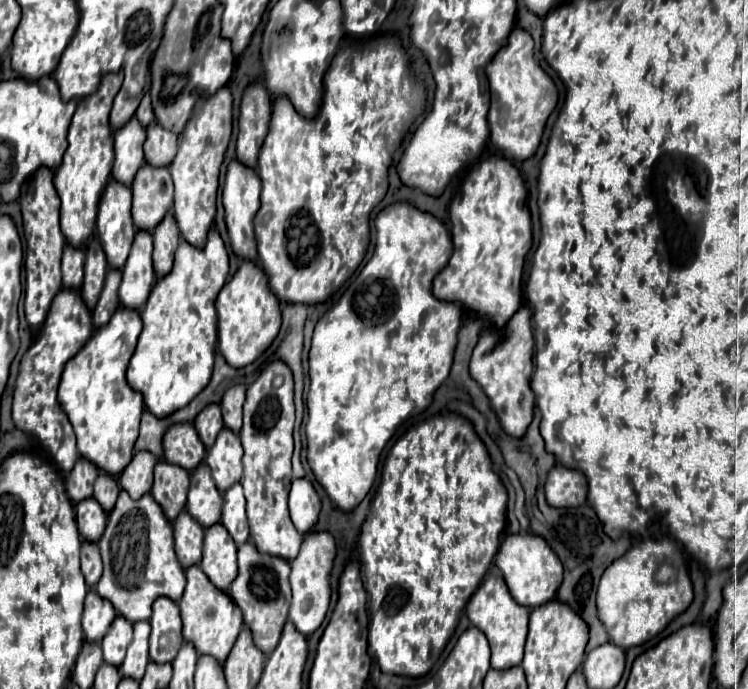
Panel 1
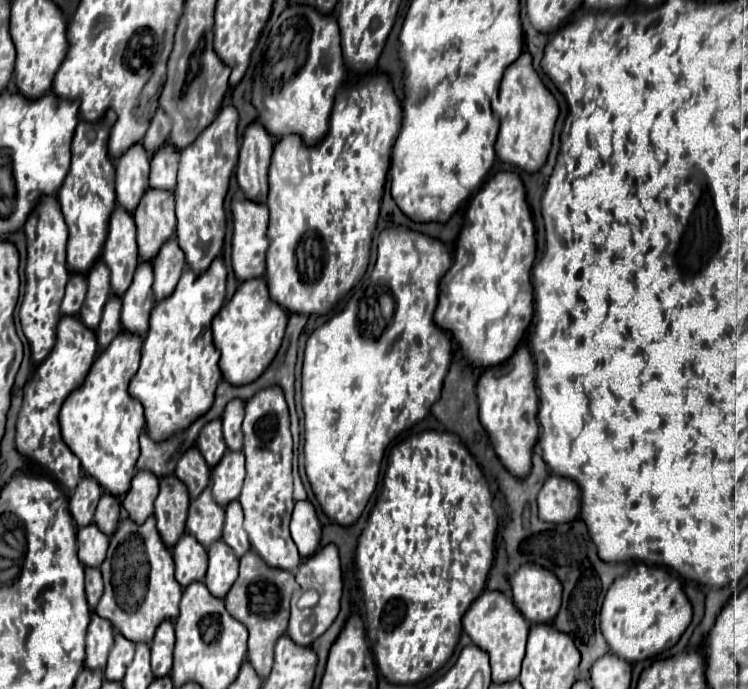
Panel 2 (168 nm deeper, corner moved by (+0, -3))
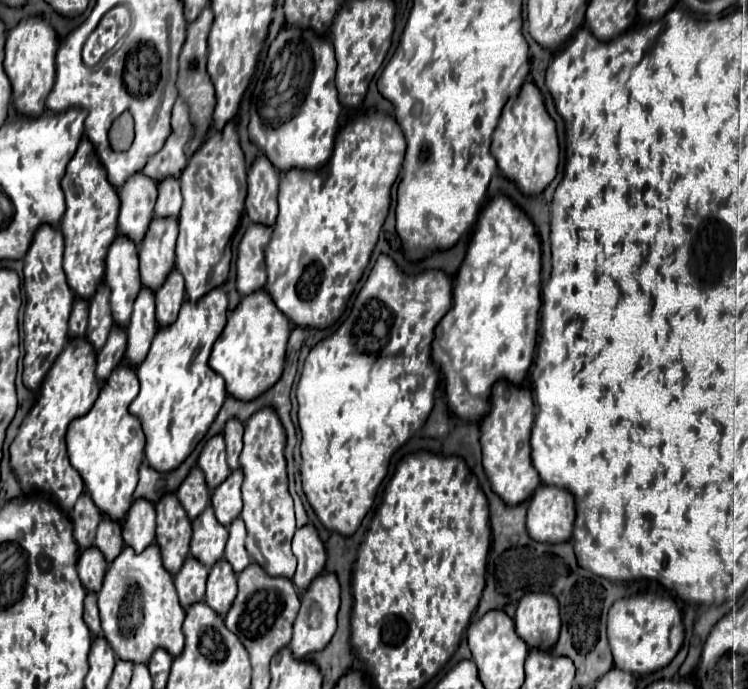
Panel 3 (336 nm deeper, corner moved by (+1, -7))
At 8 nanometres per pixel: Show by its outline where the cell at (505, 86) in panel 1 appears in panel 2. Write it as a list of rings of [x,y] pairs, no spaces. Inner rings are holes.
[[[523,51],[519,59],[507,67],[499,85],[499,95],[493,101],[493,113],[501,123],[495,143],[497,157],[527,173],[539,171],[551,149],[553,125],[559,115],[559,105],[551,95],[551,91],[543,85],[543,81],[535,73],[529,51]]]

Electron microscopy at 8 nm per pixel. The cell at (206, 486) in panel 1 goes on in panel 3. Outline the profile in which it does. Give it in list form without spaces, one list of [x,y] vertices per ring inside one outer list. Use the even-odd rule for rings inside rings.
[[[210,505],[198,517],[198,521],[192,521],[192,529],[194,535],[192,535],[190,555],[210,569],[214,563],[218,563],[224,557],[228,529],[218,523],[218,519],[214,517],[214,509]]]

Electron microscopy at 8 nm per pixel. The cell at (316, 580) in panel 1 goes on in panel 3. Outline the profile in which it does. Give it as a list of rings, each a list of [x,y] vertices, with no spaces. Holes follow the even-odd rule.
[[[322,573],[322,577],[316,577],[312,581],[310,589],[306,593],[302,593],[302,607],[300,607],[298,619],[294,623],[294,635],[292,635],[292,641],[290,641],[290,649],[292,649],[296,659],[302,659],[304,655],[314,653],[314,651],[308,651],[308,649],[322,647],[320,641],[326,635],[326,631],[328,631],[328,637],[334,635],[338,607],[340,607],[340,585],[338,585],[338,579],[336,579],[334,573]],[[330,583],[332,583],[332,589],[330,589]]]

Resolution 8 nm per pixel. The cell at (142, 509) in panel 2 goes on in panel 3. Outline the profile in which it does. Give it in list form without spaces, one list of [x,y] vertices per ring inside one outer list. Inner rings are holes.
[[[134,501],[122,523],[122,537],[126,547],[132,547],[136,553],[142,553],[148,545],[154,543],[154,535],[156,535],[154,505],[146,505],[146,501]]]

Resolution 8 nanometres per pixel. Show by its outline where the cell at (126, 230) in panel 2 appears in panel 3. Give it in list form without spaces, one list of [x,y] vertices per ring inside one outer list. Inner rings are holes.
[[[118,235],[108,249],[104,283],[110,289],[112,317],[118,327],[128,327],[134,301],[142,289],[138,273],[138,249],[132,241]]]

